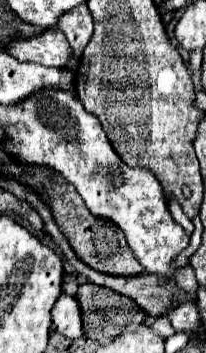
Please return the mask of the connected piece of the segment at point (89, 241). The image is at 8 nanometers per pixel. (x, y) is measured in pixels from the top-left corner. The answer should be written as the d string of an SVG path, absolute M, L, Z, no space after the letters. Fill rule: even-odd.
M36 167L34 173L28 171L24 177L28 177L26 183L30 183L30 187L42 189L46 193L46 197L50 201L50 211L52 211L60 231L66 235L66 239L72 245L74 253L86 265L90 265L96 271L108 273L108 275L124 275L124 277L128 277L128 275L144 273L144 267L136 261L134 253L130 251L130 247L126 243L124 231L120 227L116 227L112 221L92 215L86 209L82 197L78 195L78 191L66 179L62 179L62 175L58 175L58 171L48 169L48 167Z

